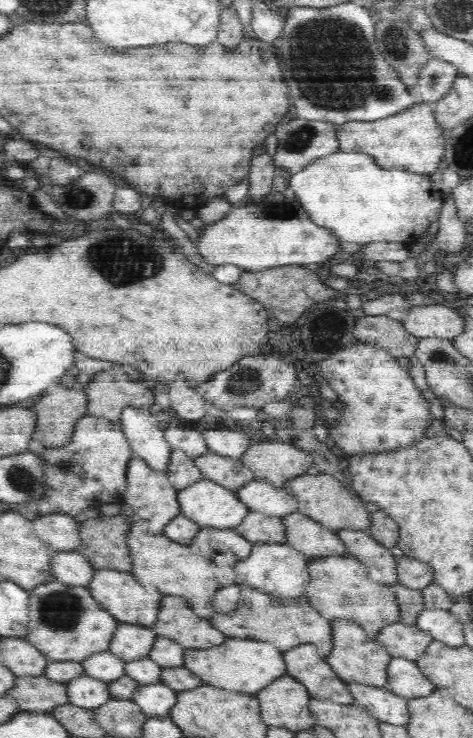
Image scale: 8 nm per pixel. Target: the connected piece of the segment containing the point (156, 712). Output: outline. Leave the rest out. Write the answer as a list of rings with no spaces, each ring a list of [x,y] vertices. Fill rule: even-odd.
[[[163,683],[141,685],[131,698],[148,717],[166,717],[176,704],[178,691],[164,686]]]

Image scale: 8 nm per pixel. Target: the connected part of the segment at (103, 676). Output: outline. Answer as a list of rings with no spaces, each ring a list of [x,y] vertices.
[[[109,650],[87,656],[80,662],[84,675],[110,683],[125,675],[126,661],[118,658]]]

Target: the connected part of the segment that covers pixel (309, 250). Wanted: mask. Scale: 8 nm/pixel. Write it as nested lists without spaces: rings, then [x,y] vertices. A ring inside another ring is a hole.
[[[271,193],[260,203],[236,205],[222,220],[205,225],[195,242],[198,254],[212,266],[235,264],[246,272],[286,265],[316,264],[332,260],[341,250],[339,238],[327,228],[312,222],[299,201]]]

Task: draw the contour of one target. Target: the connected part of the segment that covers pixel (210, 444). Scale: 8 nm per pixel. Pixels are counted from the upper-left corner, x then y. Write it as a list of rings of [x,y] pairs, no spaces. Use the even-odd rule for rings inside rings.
[[[205,430],[202,433],[202,441],[209,452],[239,458],[252,444],[248,440],[248,432],[244,430]]]

